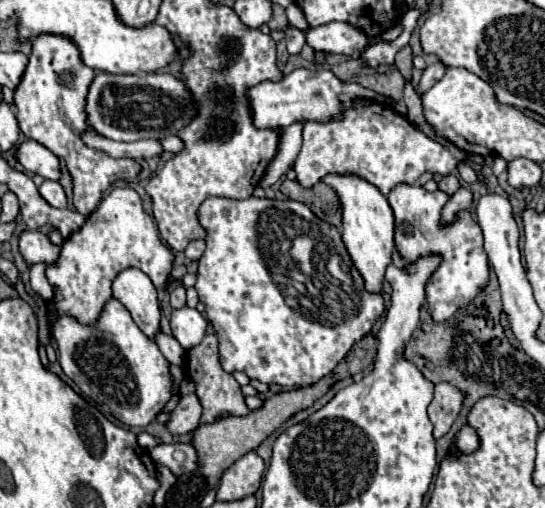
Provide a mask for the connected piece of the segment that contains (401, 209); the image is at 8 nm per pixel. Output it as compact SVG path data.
M398 183L388 193L388 203L396 217L396 249L402 257L416 261L422 255L440 253L444 259L426 285L426 307L438 323L450 319L460 307L466 307L488 283L488 255L482 247L480 227L474 223L470 211L462 211L454 223L442 225L440 211L446 201L448 195L442 191L430 193L424 187L408 183Z

